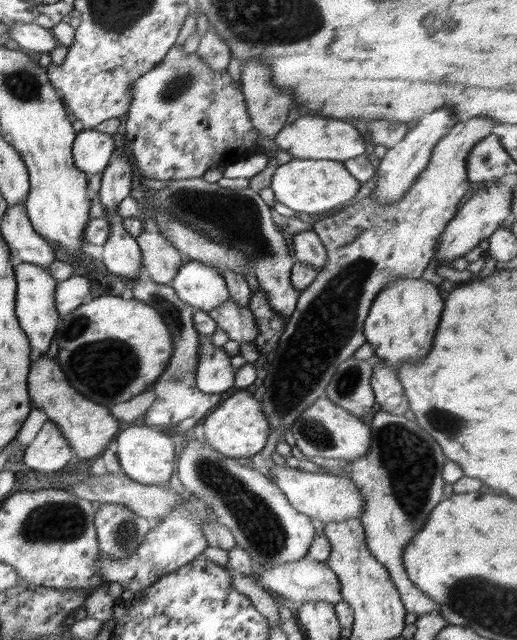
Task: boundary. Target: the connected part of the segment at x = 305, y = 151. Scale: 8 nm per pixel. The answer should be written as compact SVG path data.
M301 113L294 122L285 124L274 137L275 143L293 158L330 159L339 162L347 161L365 154L365 140L353 124L343 119L321 119L319 115Z

